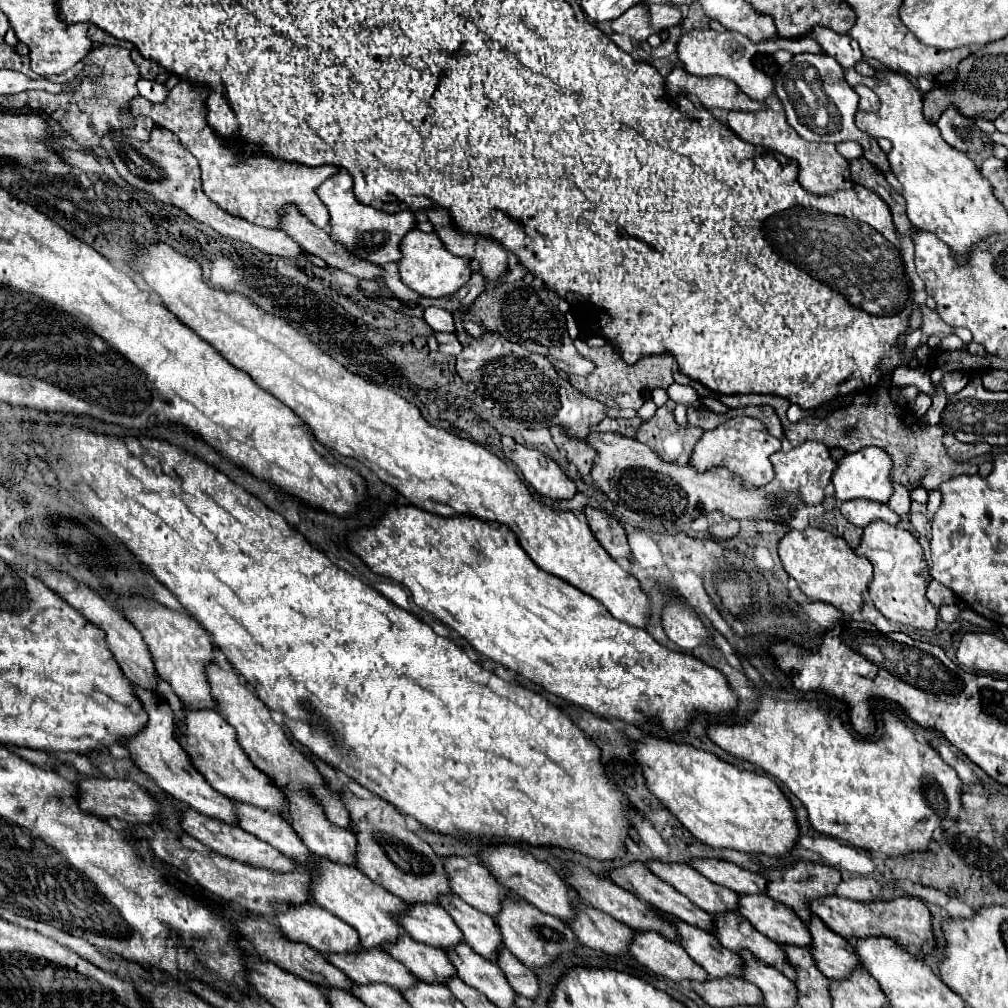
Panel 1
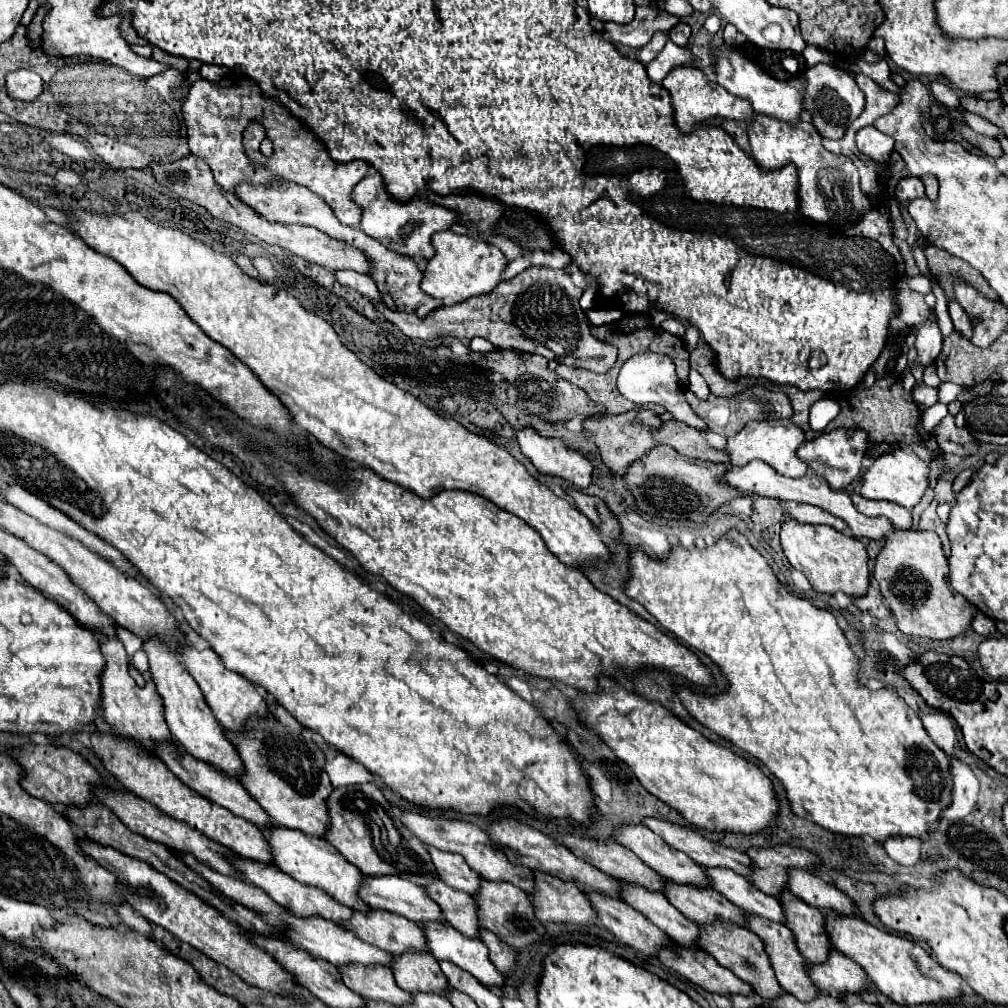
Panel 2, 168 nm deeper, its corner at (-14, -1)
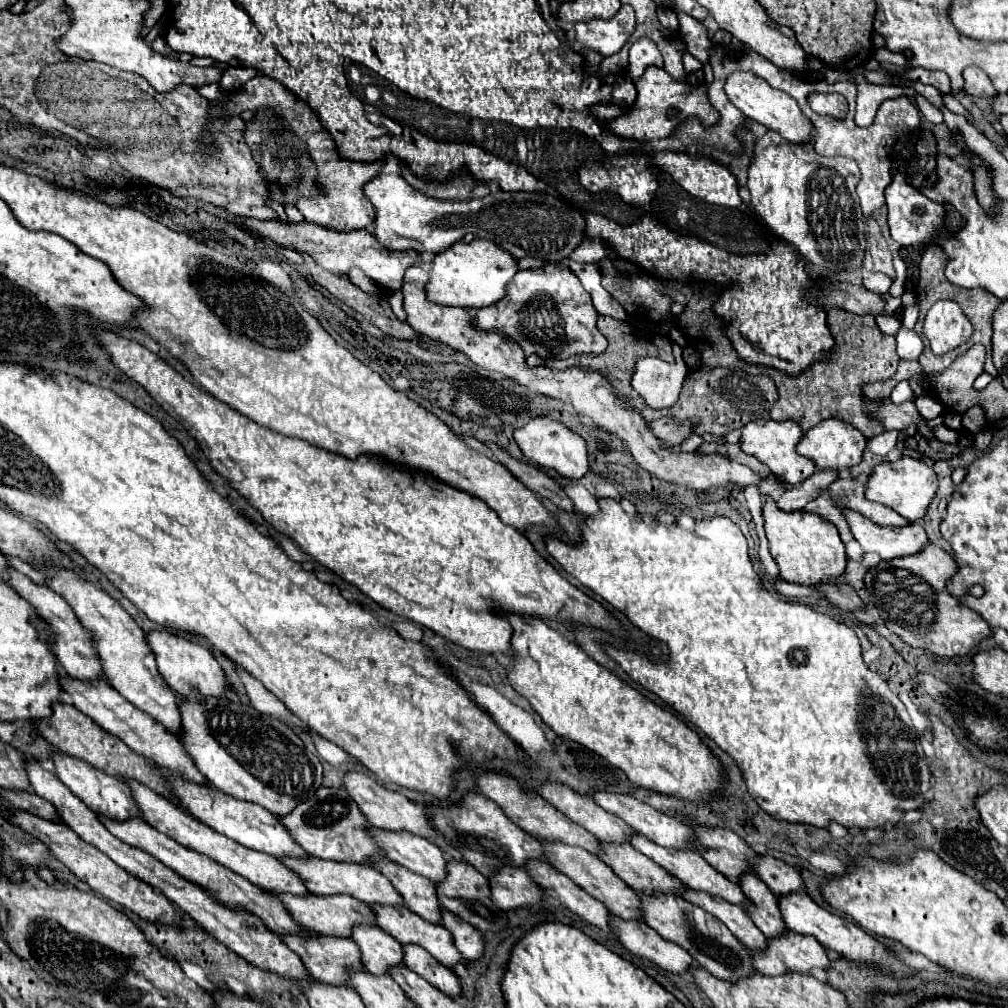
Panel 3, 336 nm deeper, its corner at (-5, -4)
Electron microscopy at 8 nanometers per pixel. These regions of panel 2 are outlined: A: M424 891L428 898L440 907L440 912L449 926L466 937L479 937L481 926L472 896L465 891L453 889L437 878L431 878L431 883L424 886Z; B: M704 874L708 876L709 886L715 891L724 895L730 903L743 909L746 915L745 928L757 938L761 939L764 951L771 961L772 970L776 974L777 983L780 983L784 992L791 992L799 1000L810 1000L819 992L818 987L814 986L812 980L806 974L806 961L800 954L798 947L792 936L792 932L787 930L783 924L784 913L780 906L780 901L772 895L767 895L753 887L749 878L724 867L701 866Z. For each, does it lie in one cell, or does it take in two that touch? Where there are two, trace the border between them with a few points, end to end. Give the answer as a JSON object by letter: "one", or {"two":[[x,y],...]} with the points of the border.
{"A":"one","B":{"two":[[747,914],[761,915],[782,923]]}}

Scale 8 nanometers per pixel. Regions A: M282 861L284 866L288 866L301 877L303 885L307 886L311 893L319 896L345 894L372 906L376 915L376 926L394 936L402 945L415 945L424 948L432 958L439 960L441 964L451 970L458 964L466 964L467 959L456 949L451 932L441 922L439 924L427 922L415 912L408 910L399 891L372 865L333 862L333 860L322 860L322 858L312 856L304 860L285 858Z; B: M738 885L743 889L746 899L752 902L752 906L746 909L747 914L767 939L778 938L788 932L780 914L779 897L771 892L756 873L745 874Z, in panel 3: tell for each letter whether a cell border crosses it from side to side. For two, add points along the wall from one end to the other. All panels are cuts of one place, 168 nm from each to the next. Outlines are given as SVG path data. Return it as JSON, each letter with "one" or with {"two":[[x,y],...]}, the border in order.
{"A":{"two":[[404,905],[375,904],[372,906]]},"B":"one"}

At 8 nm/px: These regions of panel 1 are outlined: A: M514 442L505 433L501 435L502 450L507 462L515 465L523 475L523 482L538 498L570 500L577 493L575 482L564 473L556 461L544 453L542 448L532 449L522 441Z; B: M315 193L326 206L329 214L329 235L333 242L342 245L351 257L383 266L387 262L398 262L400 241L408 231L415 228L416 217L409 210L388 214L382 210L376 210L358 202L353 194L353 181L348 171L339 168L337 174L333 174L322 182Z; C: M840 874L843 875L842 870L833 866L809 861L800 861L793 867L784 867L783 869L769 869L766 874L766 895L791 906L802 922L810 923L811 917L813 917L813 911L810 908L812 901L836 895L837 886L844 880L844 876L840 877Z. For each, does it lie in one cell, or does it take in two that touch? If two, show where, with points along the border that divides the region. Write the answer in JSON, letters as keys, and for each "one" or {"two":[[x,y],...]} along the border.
{"A":"one","B":"one","C":"one"}

